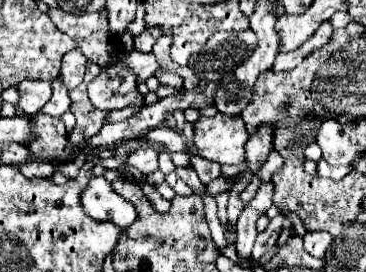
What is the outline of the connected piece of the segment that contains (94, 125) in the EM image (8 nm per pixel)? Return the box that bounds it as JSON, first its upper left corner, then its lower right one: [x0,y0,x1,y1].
[69,85,105,145]

